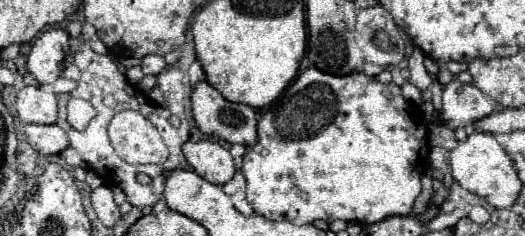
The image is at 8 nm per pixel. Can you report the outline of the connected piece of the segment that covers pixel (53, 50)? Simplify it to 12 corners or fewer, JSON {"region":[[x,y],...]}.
{"region":[[42,33],[28,55],[28,73],[48,85],[62,77],[68,33]]}

